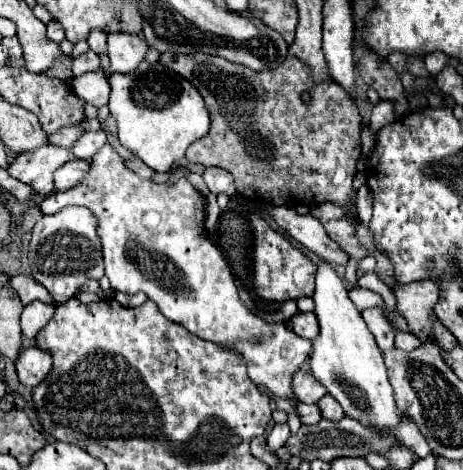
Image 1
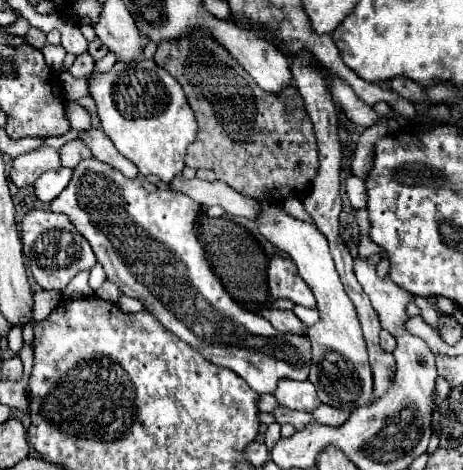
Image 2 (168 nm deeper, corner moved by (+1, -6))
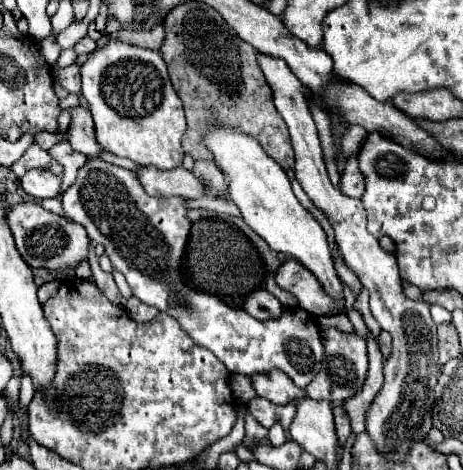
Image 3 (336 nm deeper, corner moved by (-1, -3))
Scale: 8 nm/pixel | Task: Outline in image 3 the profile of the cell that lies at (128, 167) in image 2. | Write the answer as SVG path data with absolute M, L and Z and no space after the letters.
M82 107L70 109L70 111L72 111L72 123L68 127L70 145L74 147L74 151L84 153L86 157L100 157L104 153L104 149L96 139L94 121L92 121L90 111L86 111Z

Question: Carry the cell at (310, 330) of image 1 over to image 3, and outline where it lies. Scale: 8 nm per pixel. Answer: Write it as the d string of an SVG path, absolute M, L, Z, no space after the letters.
M266 289L254 291L254 293L246 299L244 309L246 309L252 317L262 319L262 321L266 321L266 319L278 319L278 317L282 317L282 313L284 313L282 303L280 303L272 293L268 293Z

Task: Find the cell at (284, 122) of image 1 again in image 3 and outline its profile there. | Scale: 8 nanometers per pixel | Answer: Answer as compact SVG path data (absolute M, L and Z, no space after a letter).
M188 1L174 7L164 19L166 37L160 53L168 65L172 85L184 101L188 129L182 147L194 161L214 163L214 155L204 145L204 135L212 121L252 135L264 151L284 169L294 167L294 151L288 139L288 127L272 103L272 89L266 83L258 63L256 49L242 41L222 15L200 1Z

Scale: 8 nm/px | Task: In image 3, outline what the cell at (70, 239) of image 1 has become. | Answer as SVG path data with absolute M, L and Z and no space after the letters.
M28 201L28 203L14 205L8 211L8 225L14 233L14 241L16 241L16 247L22 255L22 259L26 259L26 263L30 267L36 267L36 269L42 267L48 271L64 273L64 275L60 275L60 279L74 279L76 267L88 259L90 237L88 237L86 229L78 223L66 221L62 215L42 209L38 203Z

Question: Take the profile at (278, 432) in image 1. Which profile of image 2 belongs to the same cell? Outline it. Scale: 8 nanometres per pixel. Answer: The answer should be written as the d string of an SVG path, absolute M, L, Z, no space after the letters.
M272 422L272 424L268 424L268 430L266 430L266 434L264 434L264 442L266 442L268 450L272 450L278 440L280 440L280 424Z

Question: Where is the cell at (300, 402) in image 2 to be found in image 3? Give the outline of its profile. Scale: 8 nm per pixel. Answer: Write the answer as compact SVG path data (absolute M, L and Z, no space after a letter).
M270 371L268 375L252 375L258 397L264 397L276 405L288 405L306 397L306 391L290 381L282 371Z

